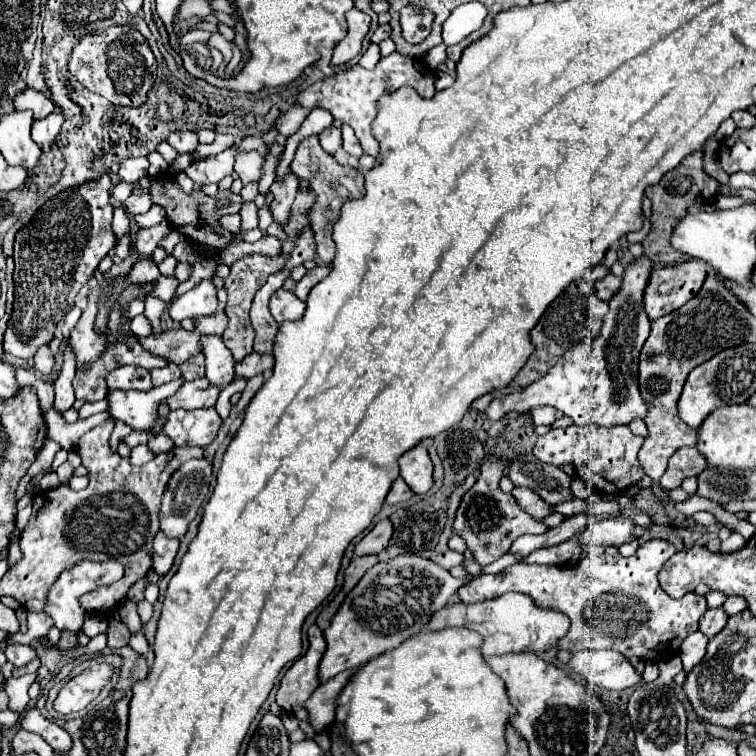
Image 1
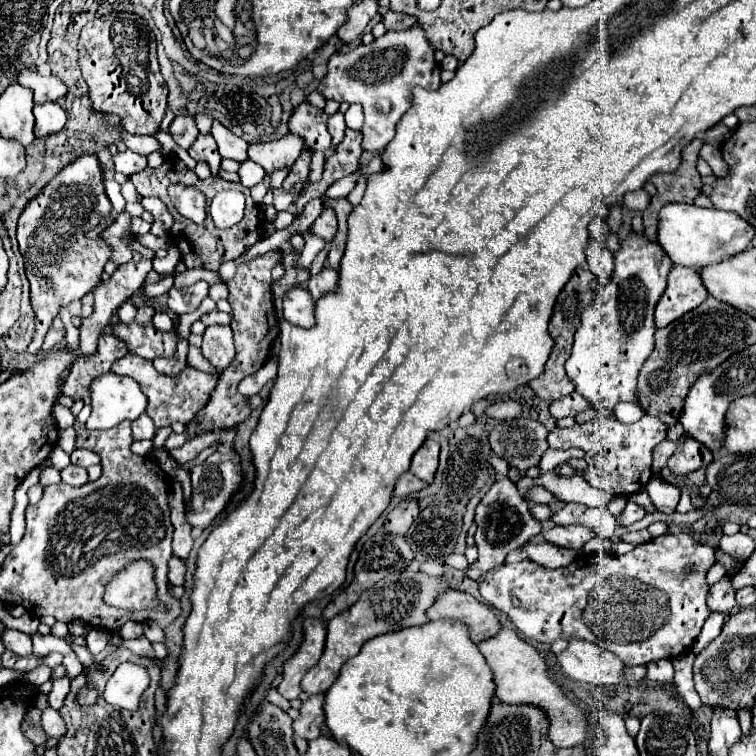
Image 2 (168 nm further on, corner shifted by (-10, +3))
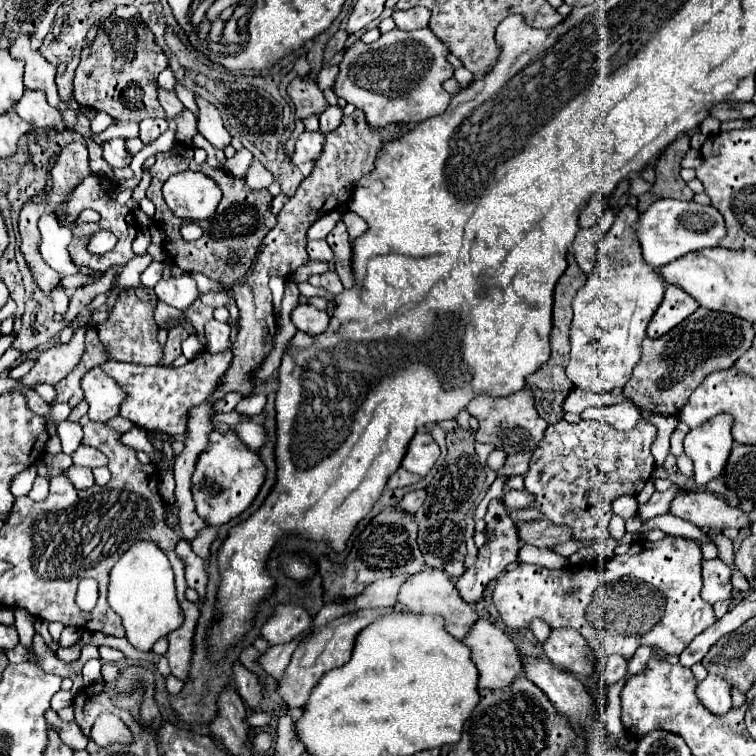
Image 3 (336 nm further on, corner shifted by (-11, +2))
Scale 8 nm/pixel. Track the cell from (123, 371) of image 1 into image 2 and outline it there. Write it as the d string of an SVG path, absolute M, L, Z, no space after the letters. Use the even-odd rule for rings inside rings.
M126 355L126 357L118 359L112 365L112 371L116 371L116 375L128 375L140 385L142 393L148 397L146 413L150 415L150 419L154 421L156 427L170 427L174 421L180 421L184 425L190 423L192 415L196 415L206 405L210 393L216 387L216 381L218 381L216 375L202 373L202 371L196 371L190 367L186 367L178 375L162 375L152 367L152 361L136 357L136 355Z

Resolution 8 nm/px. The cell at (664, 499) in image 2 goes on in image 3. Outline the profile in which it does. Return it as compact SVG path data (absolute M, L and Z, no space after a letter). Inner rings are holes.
M681 490L669 506L673 516L693 522L699 528L711 528L711 532L723 532L725 528L749 528L747 514L739 508L731 508L723 498L711 492L685 492Z

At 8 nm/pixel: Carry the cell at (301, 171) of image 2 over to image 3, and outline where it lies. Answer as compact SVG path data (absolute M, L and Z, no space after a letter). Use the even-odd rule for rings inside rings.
M303 132L297 140L297 148L295 148L295 154L293 154L293 164L299 166L301 162L309 162L313 158L317 158L323 150L323 136L321 132Z

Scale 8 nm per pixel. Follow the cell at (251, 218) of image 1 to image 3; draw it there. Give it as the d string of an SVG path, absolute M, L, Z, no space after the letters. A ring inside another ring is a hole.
M253 160L251 162L251 168L247 172L247 186L251 190L263 190L263 188L269 188L269 184L273 182L273 174L269 170L265 170L265 166L259 162L259 160Z

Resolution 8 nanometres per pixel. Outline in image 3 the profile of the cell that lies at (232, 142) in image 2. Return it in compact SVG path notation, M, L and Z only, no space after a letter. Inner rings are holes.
M195 98L195 100L197 100L197 106L199 106L199 118L197 118L199 132L215 148L221 148L223 150L225 146L231 144L231 134L225 130L219 110L213 104L209 104L207 100L203 100L203 98Z

